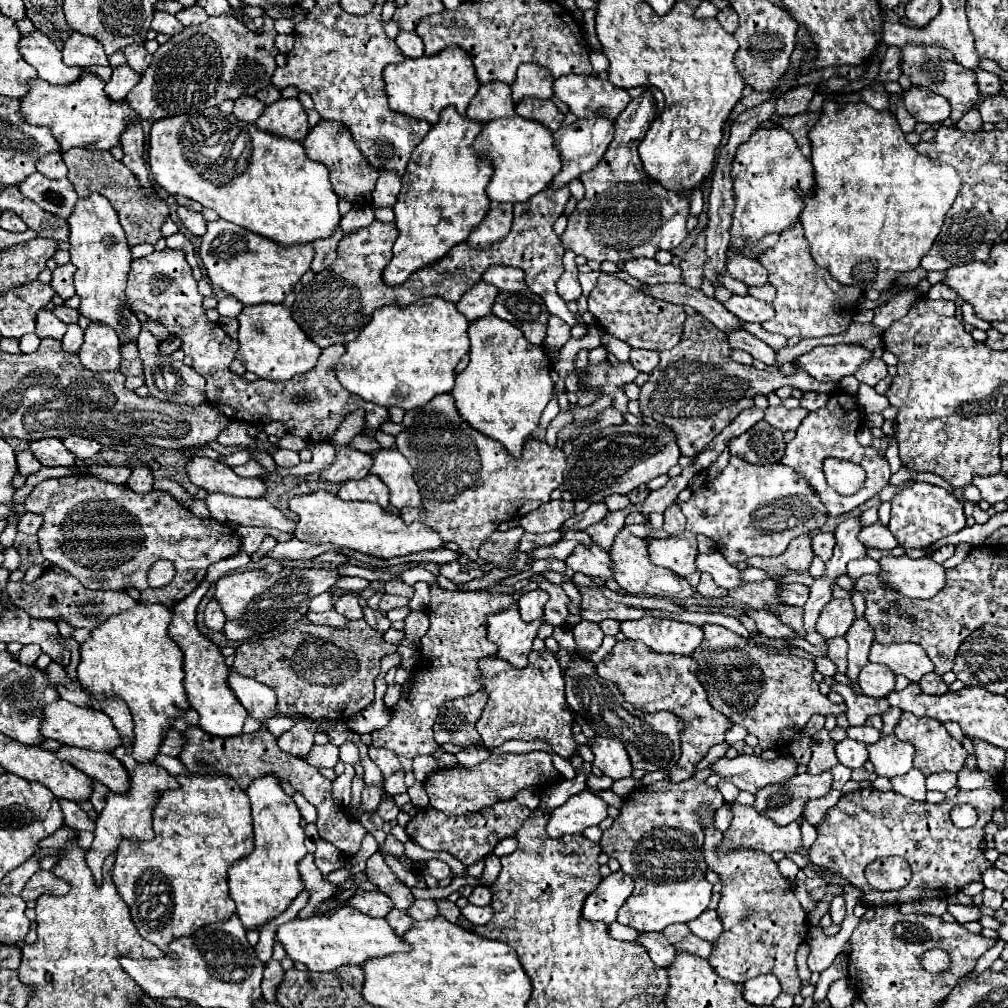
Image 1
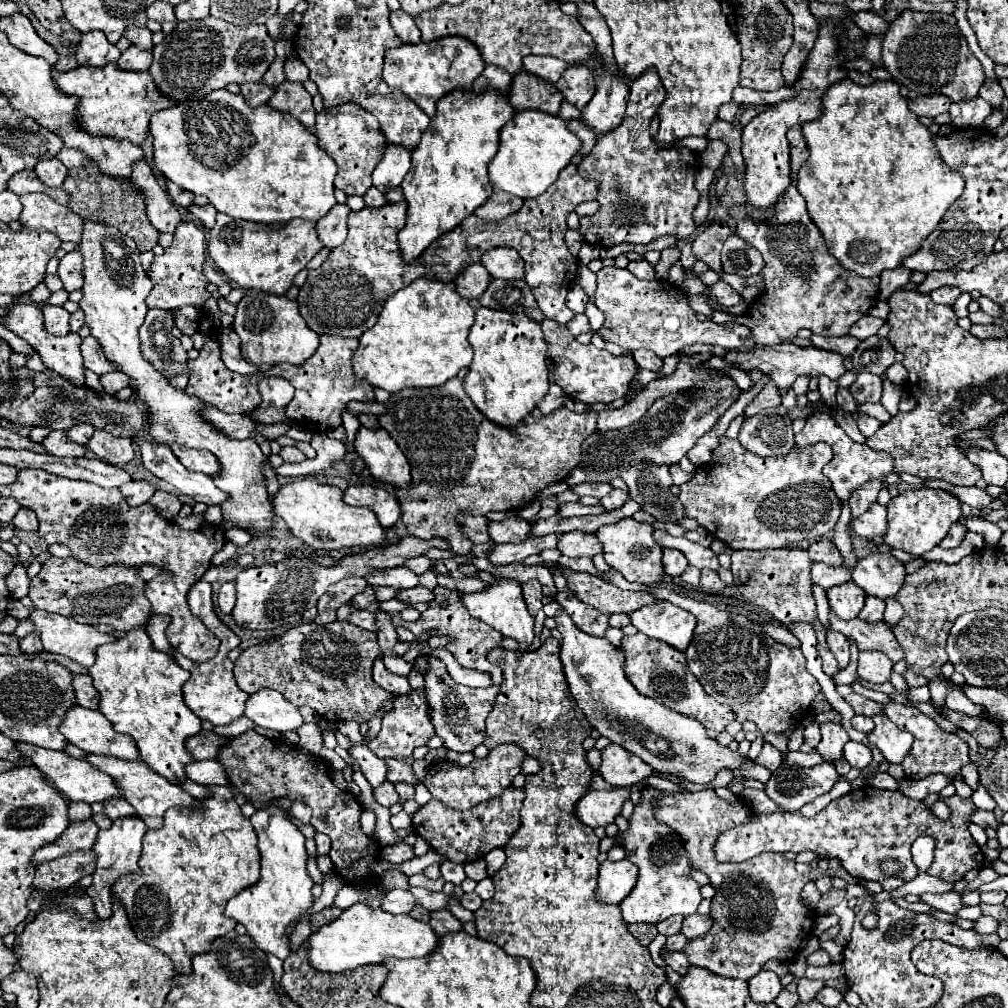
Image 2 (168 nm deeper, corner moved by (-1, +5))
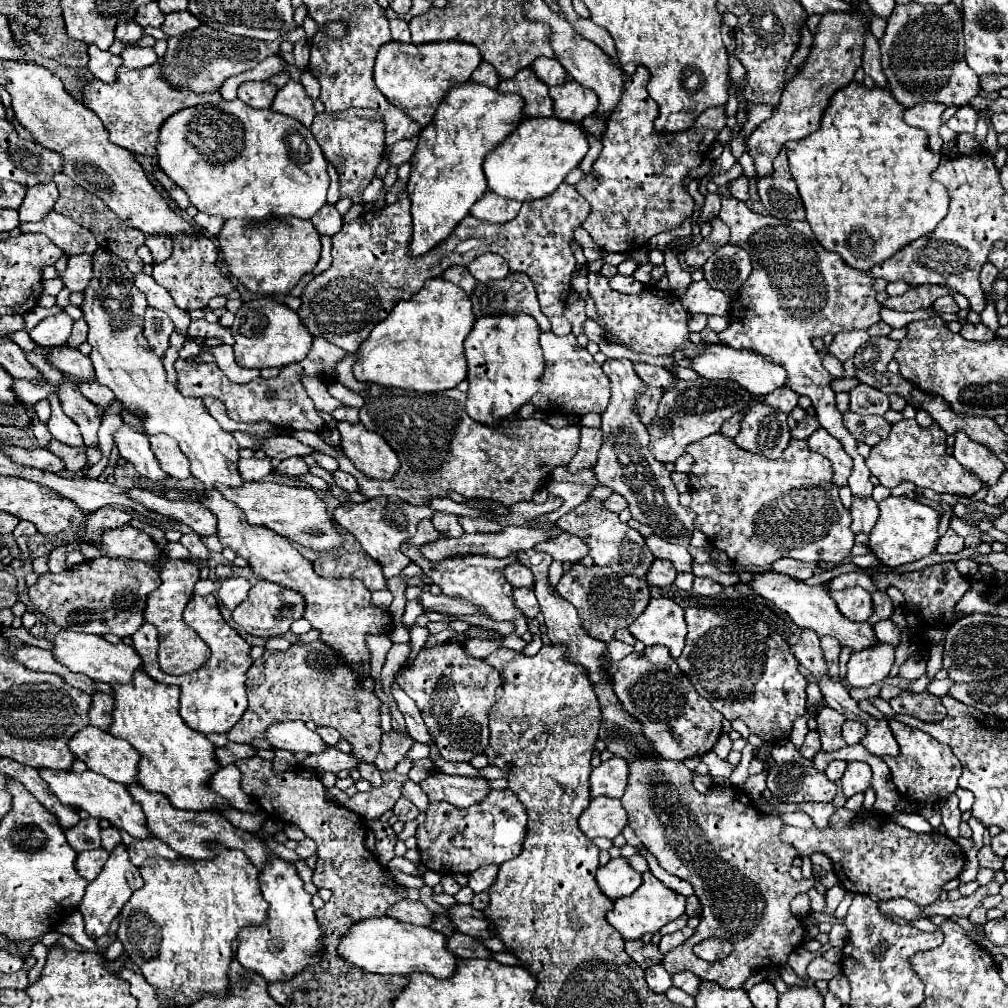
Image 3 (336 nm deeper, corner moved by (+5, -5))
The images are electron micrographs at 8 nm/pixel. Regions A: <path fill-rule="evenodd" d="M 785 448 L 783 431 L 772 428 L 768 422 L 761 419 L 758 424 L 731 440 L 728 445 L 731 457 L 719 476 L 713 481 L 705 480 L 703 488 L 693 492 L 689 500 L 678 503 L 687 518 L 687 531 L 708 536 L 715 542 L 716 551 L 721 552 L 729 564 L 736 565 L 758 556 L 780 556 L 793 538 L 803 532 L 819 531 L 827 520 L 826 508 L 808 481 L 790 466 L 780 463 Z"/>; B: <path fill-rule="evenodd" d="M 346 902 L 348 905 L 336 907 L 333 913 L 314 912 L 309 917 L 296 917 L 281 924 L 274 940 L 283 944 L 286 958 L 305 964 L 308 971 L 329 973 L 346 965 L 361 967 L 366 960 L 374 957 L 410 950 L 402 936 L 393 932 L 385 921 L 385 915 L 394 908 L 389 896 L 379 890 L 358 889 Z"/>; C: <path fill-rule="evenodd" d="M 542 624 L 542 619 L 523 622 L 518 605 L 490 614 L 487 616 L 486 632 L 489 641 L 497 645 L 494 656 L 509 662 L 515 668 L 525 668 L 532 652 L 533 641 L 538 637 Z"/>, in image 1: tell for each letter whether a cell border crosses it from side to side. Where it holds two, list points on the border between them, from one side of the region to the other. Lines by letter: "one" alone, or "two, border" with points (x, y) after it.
A: two, border (731, 456), (741, 457), (750, 463), (759, 465), (779, 462)
B: two, border (348, 905), (369, 915), (383, 917)
C: one

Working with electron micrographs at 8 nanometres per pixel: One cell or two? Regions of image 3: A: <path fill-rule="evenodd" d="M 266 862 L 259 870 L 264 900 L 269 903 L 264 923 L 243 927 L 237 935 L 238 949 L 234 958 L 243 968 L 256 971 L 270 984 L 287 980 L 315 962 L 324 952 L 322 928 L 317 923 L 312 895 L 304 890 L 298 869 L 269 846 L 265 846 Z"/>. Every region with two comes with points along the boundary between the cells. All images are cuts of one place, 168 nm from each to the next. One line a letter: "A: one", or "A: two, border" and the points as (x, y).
A: one

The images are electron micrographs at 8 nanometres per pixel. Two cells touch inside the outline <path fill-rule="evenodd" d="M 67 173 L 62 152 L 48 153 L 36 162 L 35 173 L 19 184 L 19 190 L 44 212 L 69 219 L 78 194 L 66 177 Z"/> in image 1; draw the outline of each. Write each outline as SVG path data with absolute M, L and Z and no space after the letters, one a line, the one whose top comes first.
M56 151L41 156L41 159L36 162L36 171L49 179L66 178L68 168L62 160L62 152Z
M38 171L23 180L19 184L19 190L41 210L60 216L61 219L69 219L78 199L78 194L67 177L49 179Z

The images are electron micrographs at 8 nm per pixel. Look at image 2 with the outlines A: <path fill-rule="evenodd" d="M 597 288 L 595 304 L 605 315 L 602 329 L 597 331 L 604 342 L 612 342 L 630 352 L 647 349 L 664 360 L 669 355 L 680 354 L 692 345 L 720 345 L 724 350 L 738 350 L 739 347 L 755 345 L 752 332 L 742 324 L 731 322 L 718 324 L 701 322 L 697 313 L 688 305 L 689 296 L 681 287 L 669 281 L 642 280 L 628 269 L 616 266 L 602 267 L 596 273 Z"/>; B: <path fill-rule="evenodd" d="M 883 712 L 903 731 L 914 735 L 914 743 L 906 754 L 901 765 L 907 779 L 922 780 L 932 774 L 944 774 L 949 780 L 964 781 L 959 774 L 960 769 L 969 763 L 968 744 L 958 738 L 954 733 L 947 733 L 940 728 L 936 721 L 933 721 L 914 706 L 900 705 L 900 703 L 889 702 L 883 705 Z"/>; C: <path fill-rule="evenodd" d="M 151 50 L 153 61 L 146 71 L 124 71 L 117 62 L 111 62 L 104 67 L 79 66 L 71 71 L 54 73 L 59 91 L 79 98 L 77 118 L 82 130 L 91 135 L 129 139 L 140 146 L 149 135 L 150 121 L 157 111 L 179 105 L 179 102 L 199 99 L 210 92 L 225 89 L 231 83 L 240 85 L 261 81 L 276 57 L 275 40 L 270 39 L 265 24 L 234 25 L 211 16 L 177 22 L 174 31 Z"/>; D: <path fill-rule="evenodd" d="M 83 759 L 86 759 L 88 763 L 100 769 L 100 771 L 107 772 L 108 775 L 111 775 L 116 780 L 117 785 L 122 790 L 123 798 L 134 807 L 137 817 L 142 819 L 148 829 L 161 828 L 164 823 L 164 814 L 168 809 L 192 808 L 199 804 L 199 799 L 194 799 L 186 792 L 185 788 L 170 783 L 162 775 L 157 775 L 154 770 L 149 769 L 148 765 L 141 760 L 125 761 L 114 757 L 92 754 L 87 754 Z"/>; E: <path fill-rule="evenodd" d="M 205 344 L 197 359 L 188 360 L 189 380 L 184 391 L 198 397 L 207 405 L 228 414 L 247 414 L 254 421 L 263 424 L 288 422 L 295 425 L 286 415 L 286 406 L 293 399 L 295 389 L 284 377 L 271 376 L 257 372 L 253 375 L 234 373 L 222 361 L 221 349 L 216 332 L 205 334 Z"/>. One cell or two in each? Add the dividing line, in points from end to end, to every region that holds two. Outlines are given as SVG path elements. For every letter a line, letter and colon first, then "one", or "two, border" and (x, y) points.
A: one
B: one
C: two, border (147, 69), (157, 89), (167, 97), (178, 102)
D: one
E: two, border (264, 375), (257, 385), (260, 402), (247, 414)

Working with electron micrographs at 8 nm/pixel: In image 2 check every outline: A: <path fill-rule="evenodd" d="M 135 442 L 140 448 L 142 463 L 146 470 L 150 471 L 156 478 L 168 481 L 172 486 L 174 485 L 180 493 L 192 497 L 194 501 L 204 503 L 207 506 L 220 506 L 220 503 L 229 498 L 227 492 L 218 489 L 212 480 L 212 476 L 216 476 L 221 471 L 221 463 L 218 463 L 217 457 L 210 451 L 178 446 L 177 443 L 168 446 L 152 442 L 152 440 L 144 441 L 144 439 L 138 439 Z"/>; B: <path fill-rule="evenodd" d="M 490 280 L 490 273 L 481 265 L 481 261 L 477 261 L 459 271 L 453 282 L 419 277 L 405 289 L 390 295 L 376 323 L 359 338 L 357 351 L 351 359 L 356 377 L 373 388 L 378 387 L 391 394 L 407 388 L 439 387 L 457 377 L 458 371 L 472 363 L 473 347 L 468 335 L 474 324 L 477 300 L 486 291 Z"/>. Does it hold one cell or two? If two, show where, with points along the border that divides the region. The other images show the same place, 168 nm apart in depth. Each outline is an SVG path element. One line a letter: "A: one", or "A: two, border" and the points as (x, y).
A: two, border (170, 446), (171, 452), (188, 469), (211, 476)
B: two, border (453, 281), (454, 289), (462, 297), (467, 298), (475, 305)

